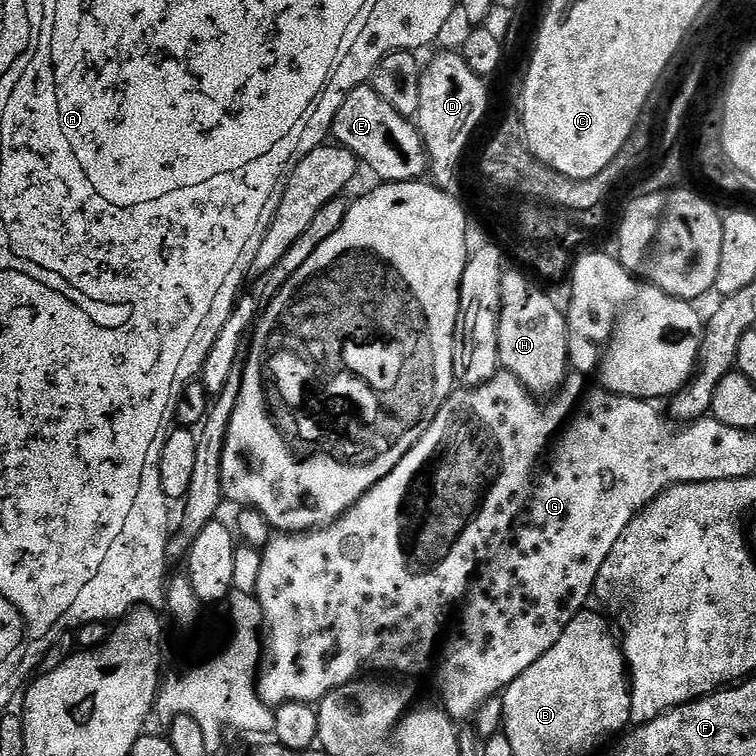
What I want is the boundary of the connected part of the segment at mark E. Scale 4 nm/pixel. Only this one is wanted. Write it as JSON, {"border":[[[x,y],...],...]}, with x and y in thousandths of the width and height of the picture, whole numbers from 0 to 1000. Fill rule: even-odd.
{"border":[[[491,110],[471,116],[458,130],[458,135],[452,135],[452,146],[447,146],[442,156],[438,184],[448,194],[467,201],[472,213],[480,221],[483,217],[499,233],[499,239],[520,243],[565,234],[569,228],[566,200],[561,196],[556,171],[513,132],[517,131],[499,122]]]}

